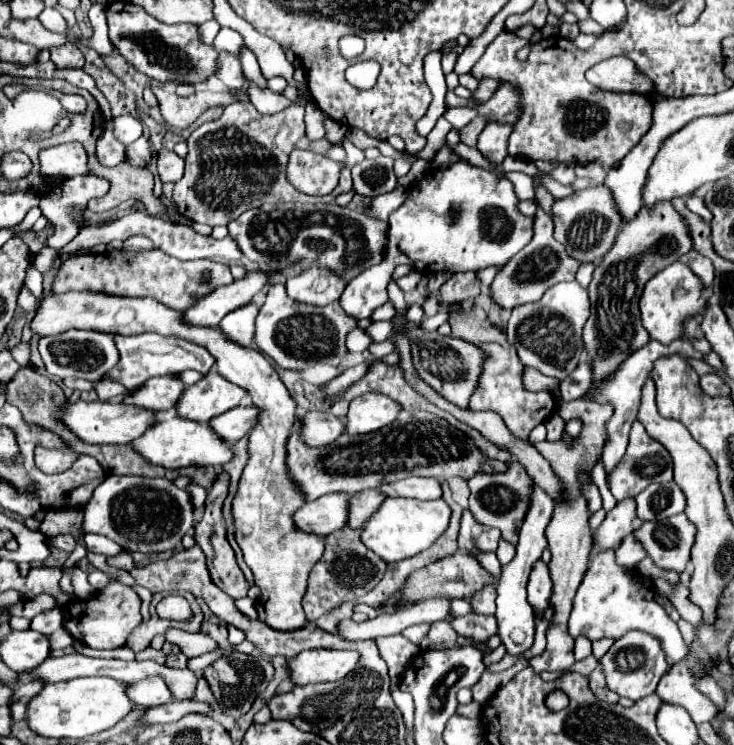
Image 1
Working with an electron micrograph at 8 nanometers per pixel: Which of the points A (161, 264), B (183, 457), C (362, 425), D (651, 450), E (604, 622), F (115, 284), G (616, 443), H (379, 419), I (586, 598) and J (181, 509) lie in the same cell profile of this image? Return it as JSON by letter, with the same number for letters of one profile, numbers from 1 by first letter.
{"A":1,"B":2,"C":3,"D":4,"E":5,"F":1,"G":6,"H":3,"I":5,"J":7}

